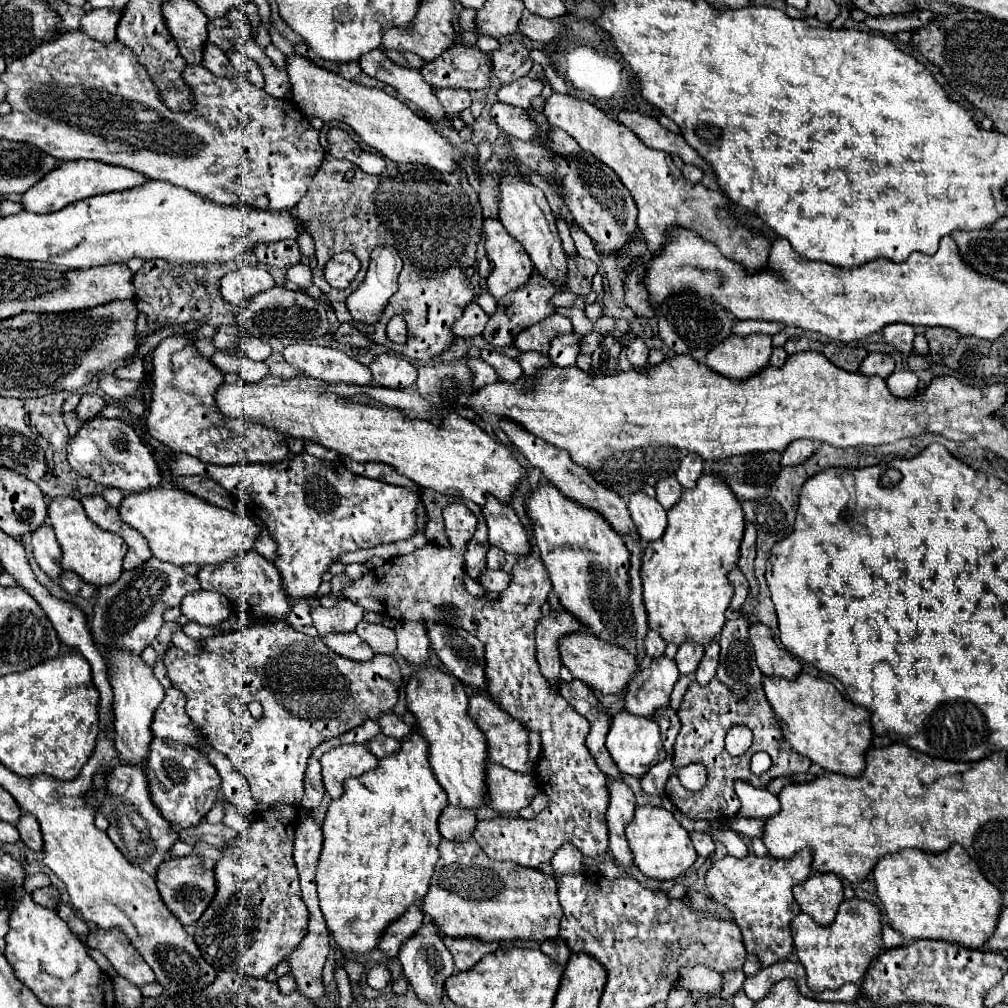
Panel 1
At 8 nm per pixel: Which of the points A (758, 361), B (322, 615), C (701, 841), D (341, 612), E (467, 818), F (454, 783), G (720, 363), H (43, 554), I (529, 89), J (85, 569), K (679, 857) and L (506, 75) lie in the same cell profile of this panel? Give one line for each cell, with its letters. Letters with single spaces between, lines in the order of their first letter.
A G
B D
C
E
F
H
I
J
K
L

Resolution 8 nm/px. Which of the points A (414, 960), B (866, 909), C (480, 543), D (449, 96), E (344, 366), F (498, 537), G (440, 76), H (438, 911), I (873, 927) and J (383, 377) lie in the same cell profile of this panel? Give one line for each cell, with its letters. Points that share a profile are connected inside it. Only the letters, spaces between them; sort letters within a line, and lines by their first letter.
A
B I
C
D
E
F
G
H
J

